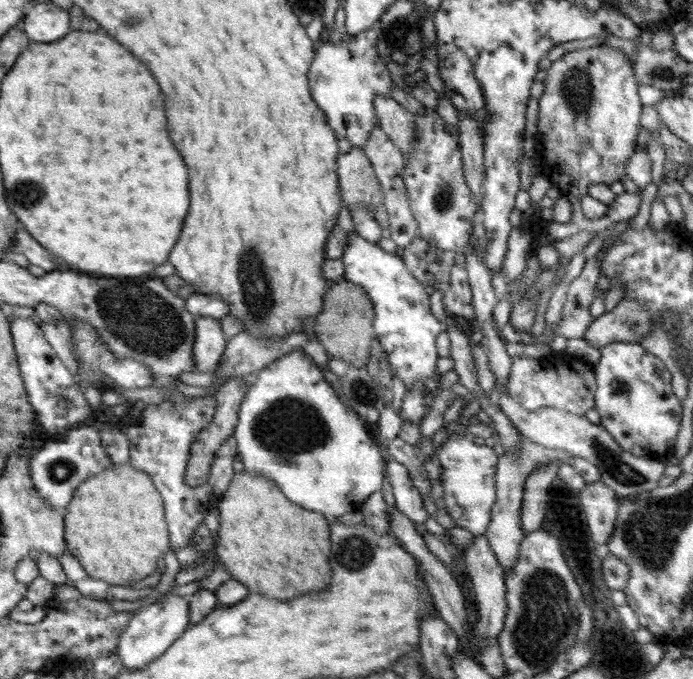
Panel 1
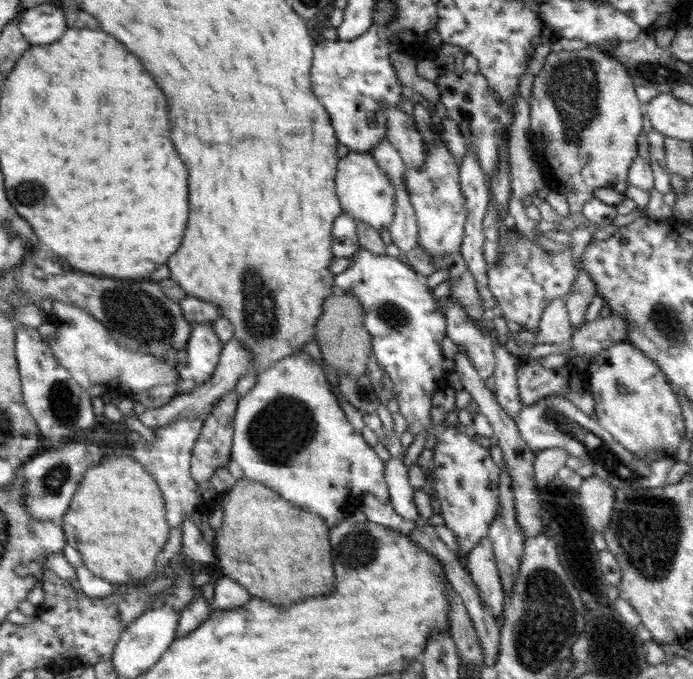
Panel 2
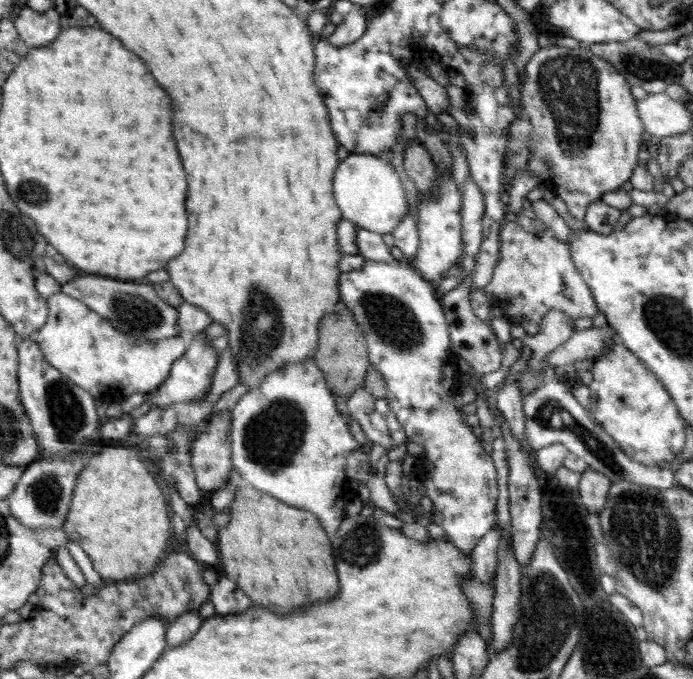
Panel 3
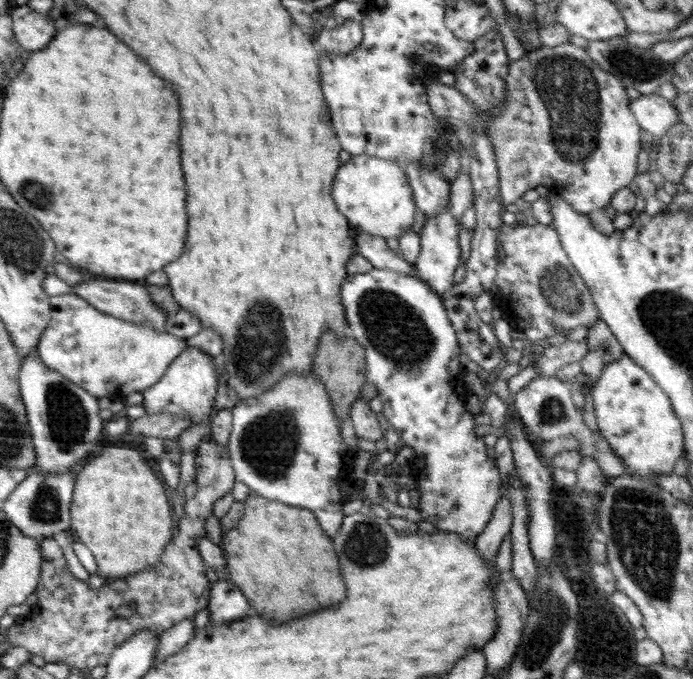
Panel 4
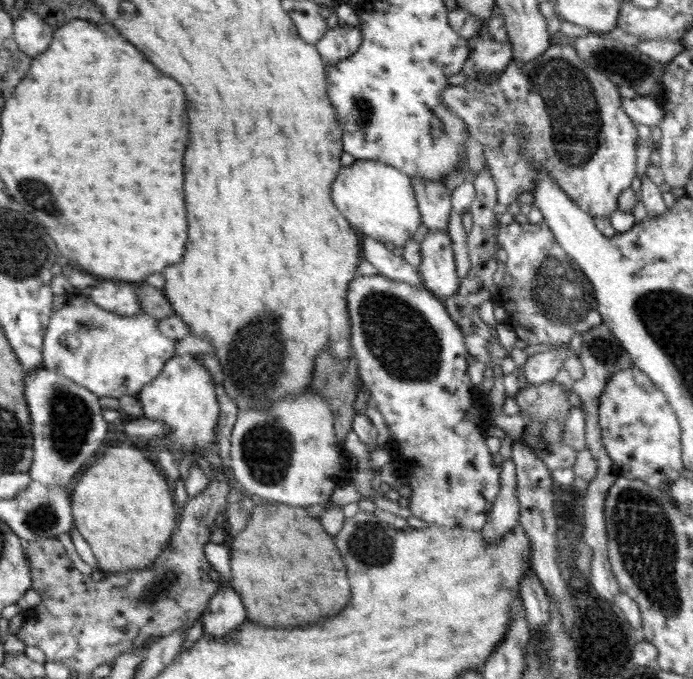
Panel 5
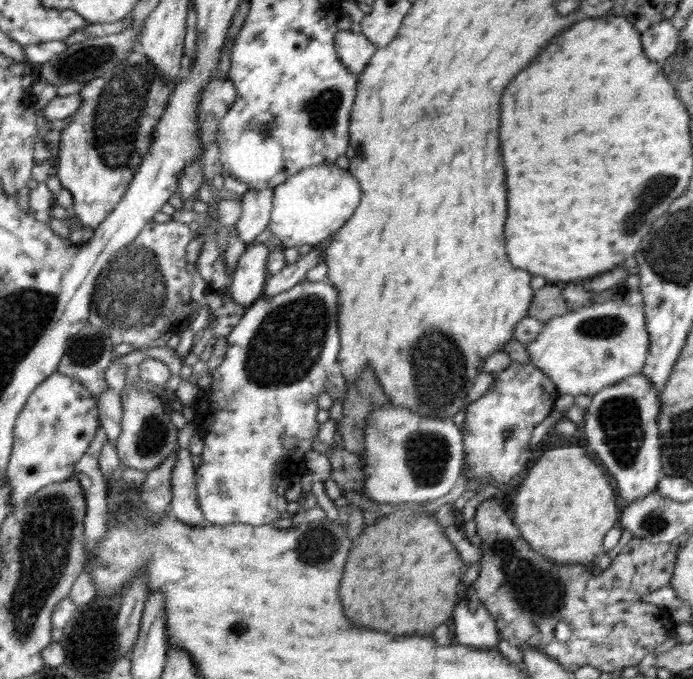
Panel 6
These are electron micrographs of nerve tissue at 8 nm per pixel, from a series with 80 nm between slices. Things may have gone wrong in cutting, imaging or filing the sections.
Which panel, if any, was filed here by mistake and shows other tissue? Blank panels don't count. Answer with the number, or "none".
none

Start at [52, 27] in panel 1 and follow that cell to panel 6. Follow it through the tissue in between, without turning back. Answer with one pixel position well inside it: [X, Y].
[659, 42]

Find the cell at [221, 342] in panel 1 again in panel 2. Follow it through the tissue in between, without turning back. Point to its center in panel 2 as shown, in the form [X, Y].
[203, 352]

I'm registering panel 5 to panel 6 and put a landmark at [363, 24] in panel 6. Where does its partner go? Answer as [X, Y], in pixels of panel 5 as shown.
[329, 24]

